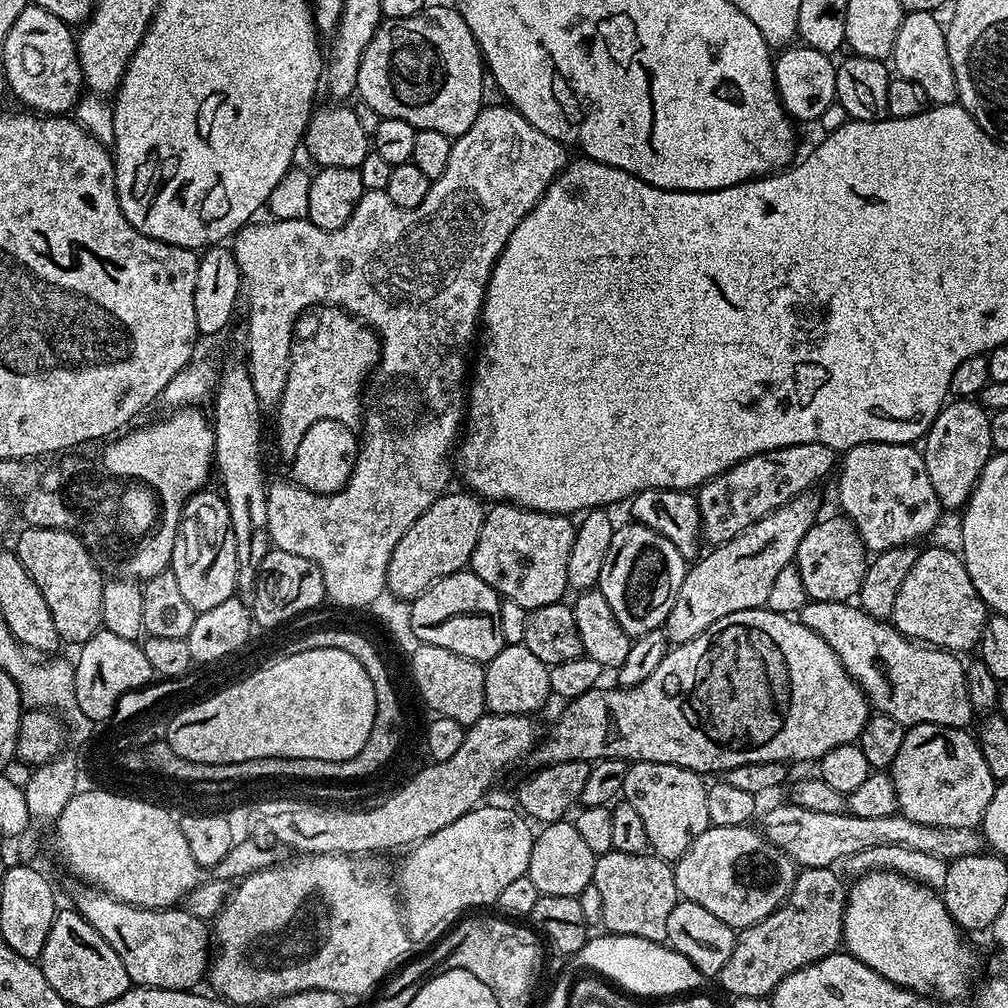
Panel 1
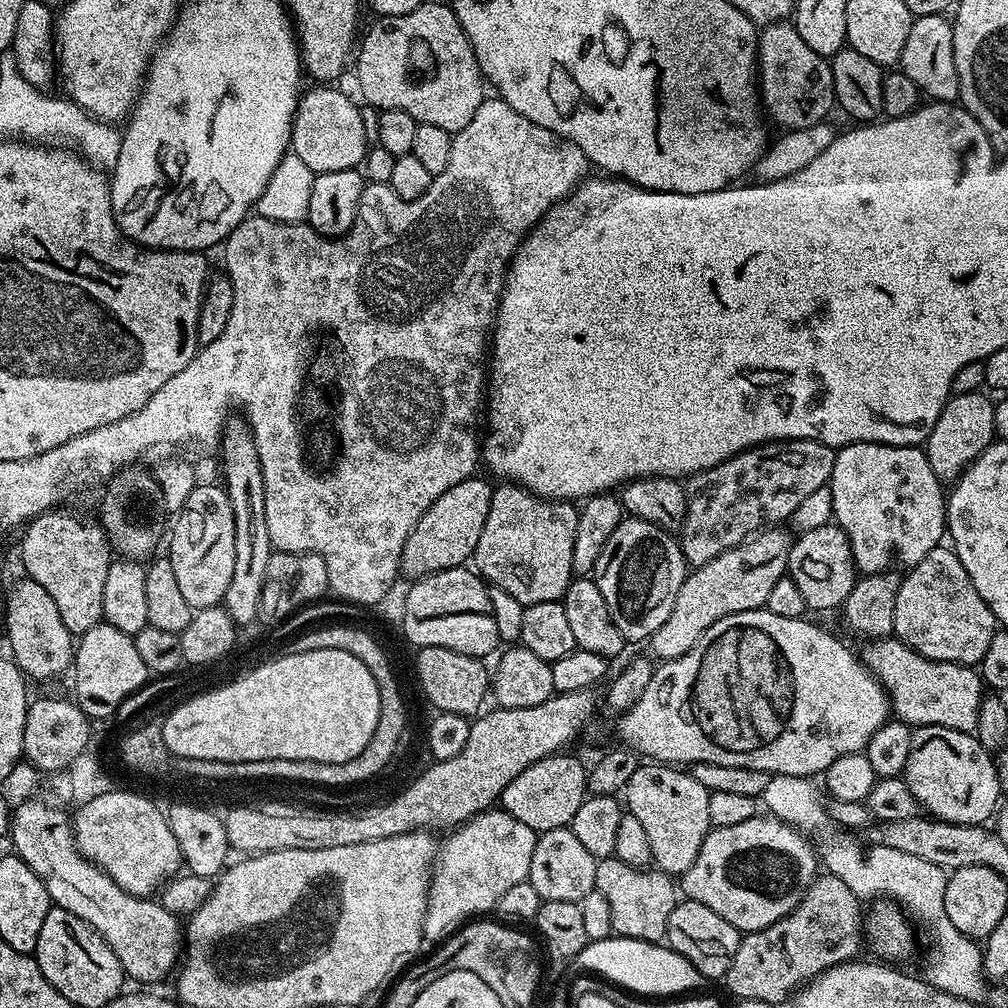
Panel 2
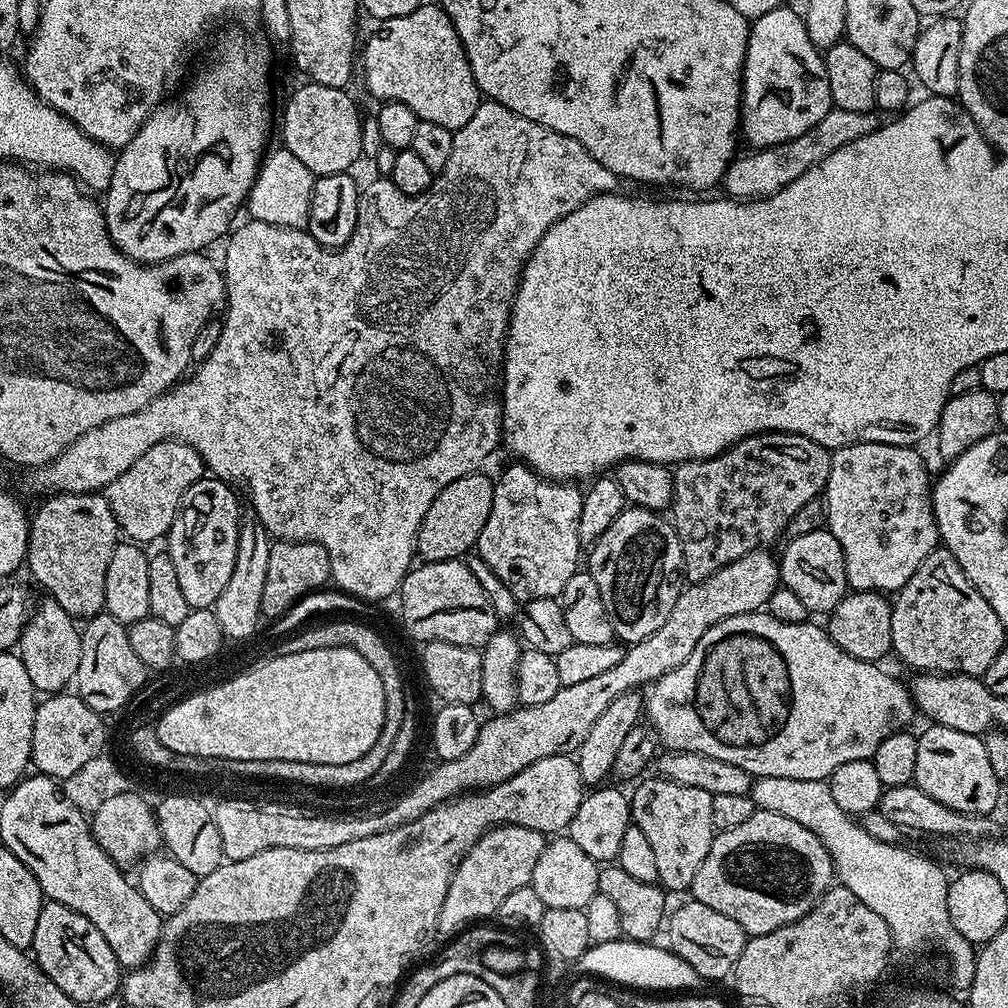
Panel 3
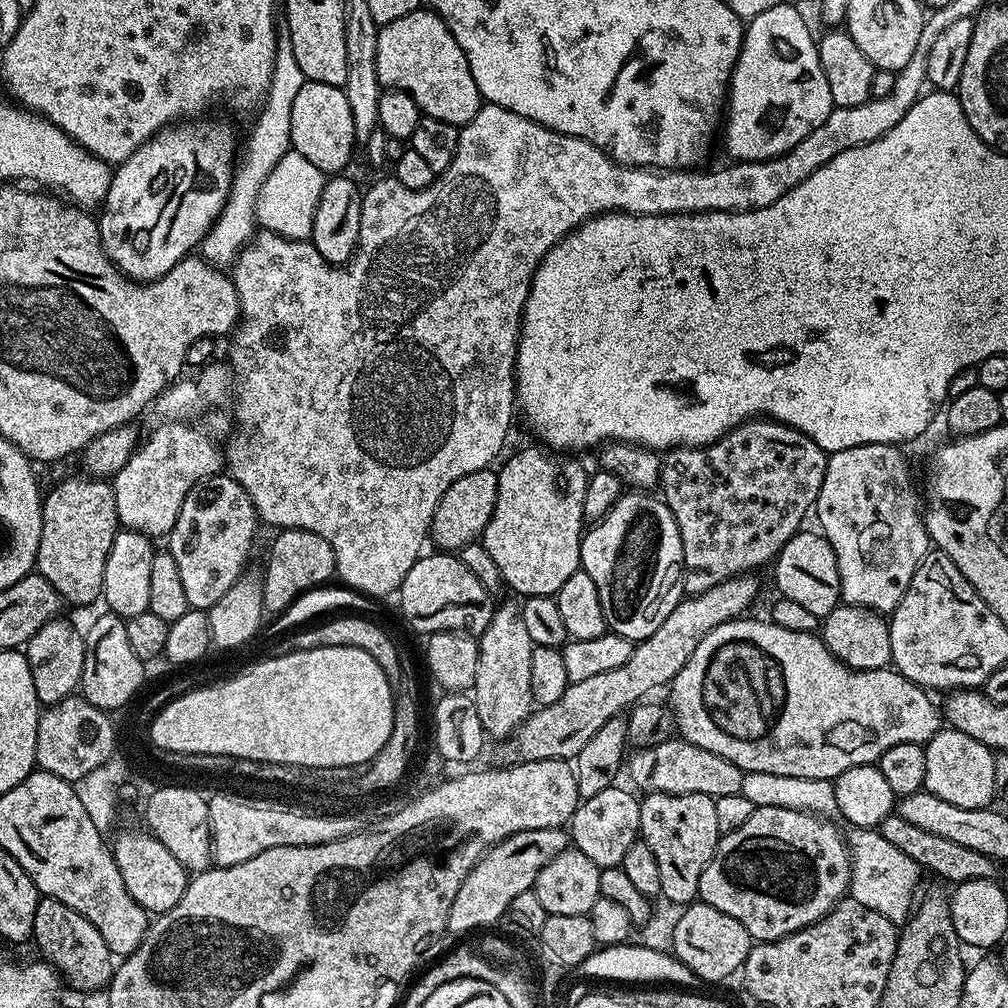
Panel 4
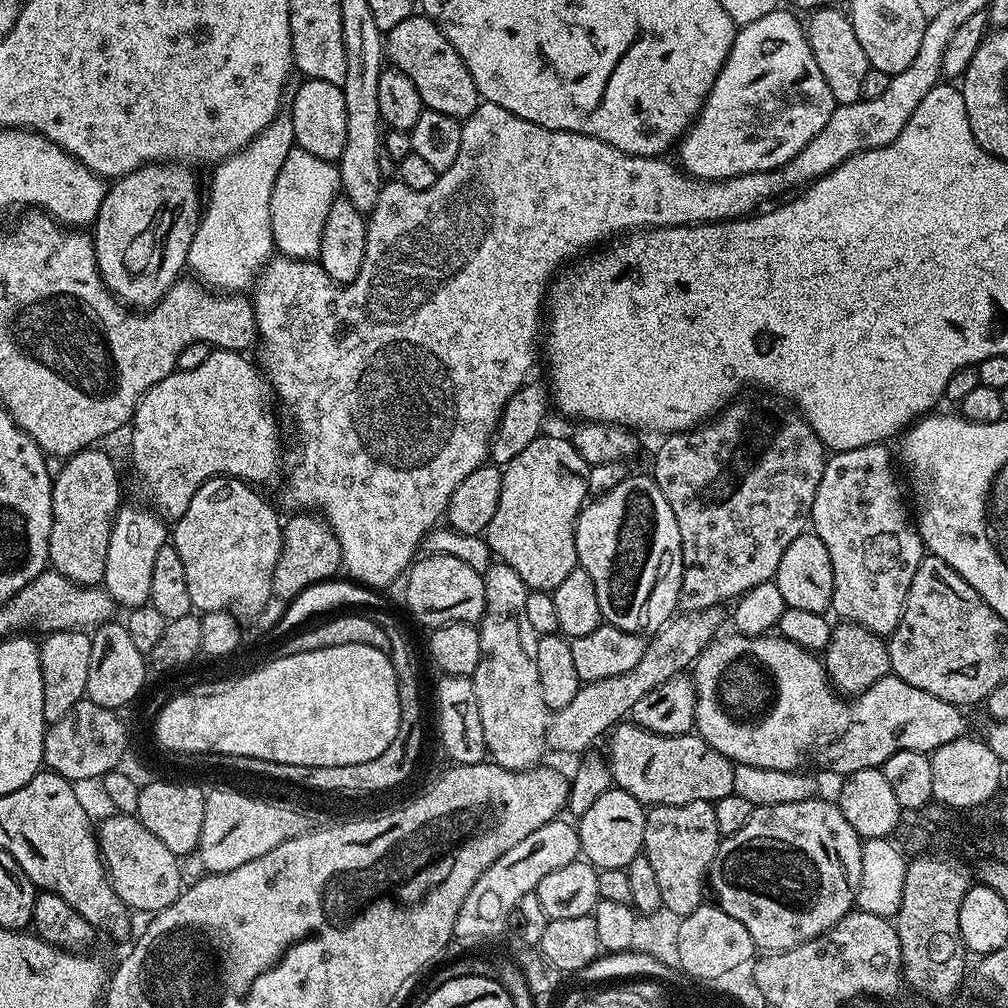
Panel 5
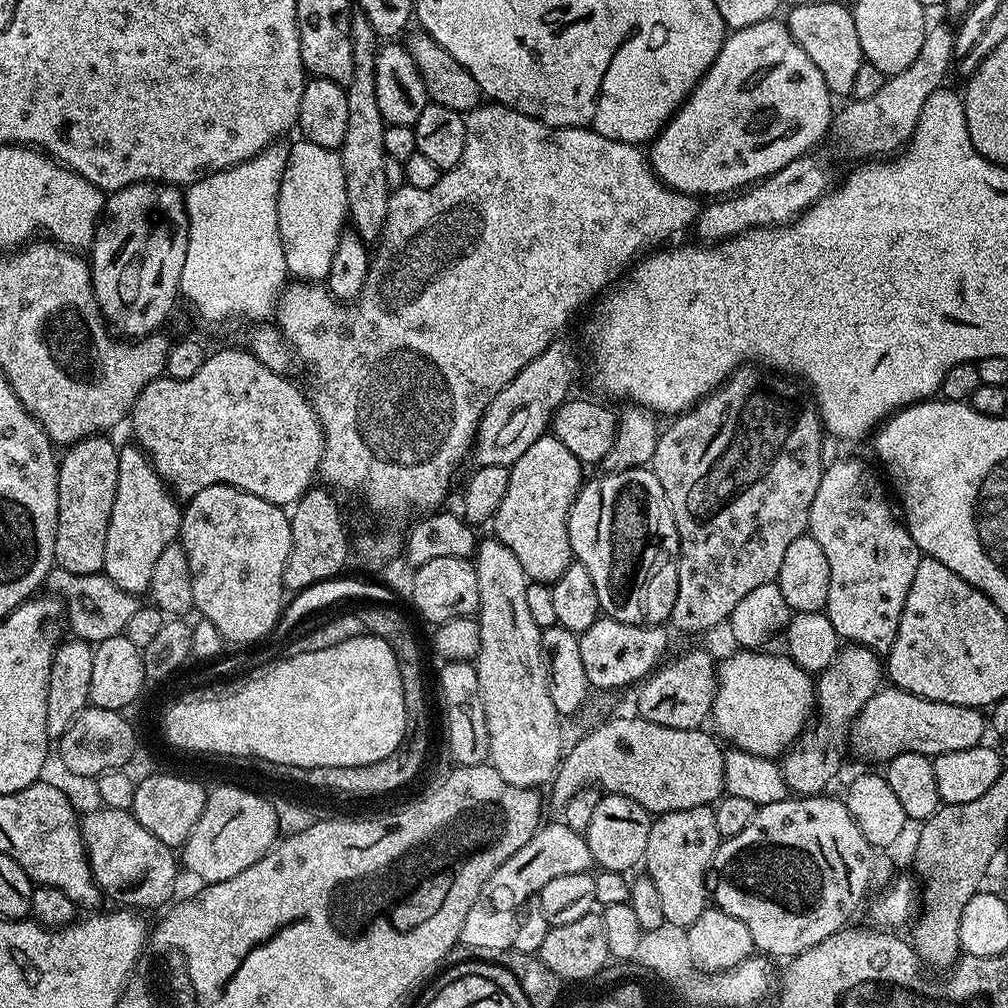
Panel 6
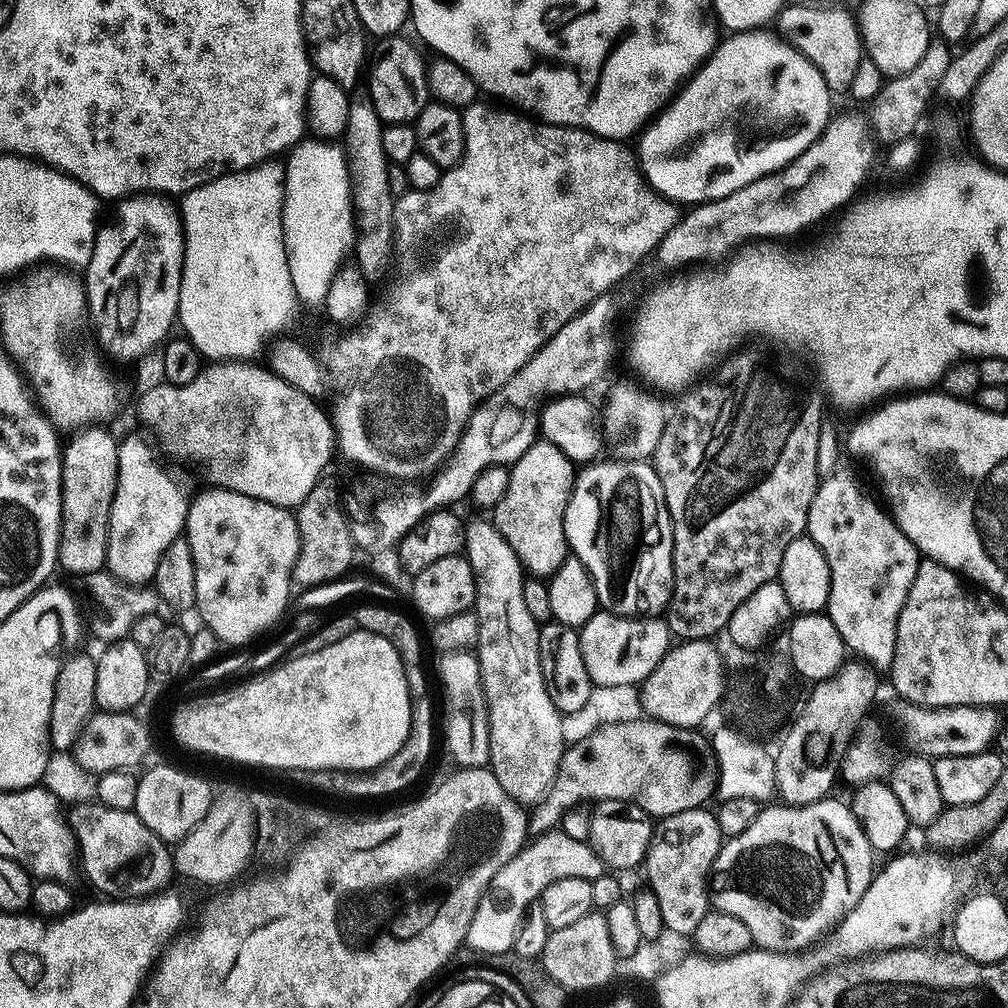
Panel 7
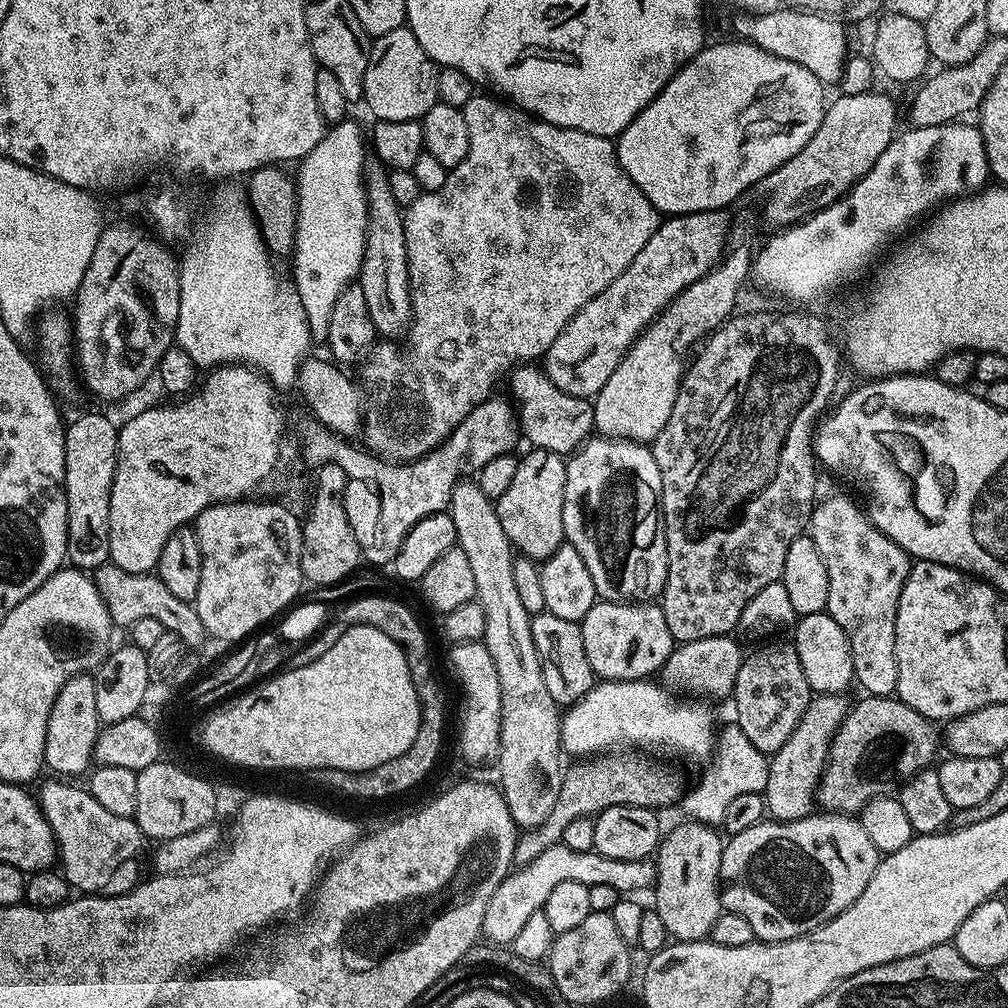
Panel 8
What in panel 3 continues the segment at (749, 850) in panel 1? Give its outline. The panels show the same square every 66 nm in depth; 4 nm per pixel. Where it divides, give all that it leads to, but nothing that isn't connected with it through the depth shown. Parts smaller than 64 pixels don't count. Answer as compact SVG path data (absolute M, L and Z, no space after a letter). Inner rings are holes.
M757 810L749 820L742 822L742 826L713 835L710 854L706 854L706 862L698 866L698 874L694 874L690 896L702 902L702 906L711 906L726 914L726 918L734 918L748 936L761 936L805 916L833 884L832 859L824 843L813 832L782 814Z

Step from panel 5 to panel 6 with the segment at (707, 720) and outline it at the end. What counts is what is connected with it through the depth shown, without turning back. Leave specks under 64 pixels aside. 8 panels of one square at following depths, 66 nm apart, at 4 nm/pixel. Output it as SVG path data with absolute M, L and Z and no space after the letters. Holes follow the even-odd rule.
M736 650L733 656L719 661L715 669L716 692L710 720L711 723L716 723L715 731L725 741L728 739L727 743L731 747L741 748L755 756L776 758L787 749L788 745L796 741L797 736L809 723L816 707L816 686L810 673L805 668L797 666L791 656L787 654L771 656L766 651L768 650ZM895 686L881 687L879 692L862 706L862 710L856 715L850 733L851 751L865 756L868 760L881 760L887 762L903 752L917 752L929 758L935 758L942 754L950 754L954 750L970 750L981 743L980 740L986 732L986 716L979 708L967 708L957 704L943 704L927 700L921 696L910 694L906 690Z

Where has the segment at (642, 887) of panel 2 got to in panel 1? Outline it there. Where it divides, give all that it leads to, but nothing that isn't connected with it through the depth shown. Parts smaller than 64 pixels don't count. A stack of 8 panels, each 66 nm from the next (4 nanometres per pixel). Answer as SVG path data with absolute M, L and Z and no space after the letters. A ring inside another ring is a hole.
M613 850L596 857L592 884L598 886L598 894L602 898L600 924L608 927L605 929L611 935L667 941L666 922L678 899L674 868L669 861L648 852L622 854Z

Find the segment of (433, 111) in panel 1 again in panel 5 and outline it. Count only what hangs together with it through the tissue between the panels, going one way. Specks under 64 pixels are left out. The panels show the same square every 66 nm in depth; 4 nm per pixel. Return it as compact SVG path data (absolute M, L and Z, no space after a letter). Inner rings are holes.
M423 14L407 16L386 33L386 56L391 67L414 82L425 108L463 121L482 102L480 92L474 86L474 78L470 78L470 70L466 70L466 62L462 62L458 50L450 46L439 26Z

